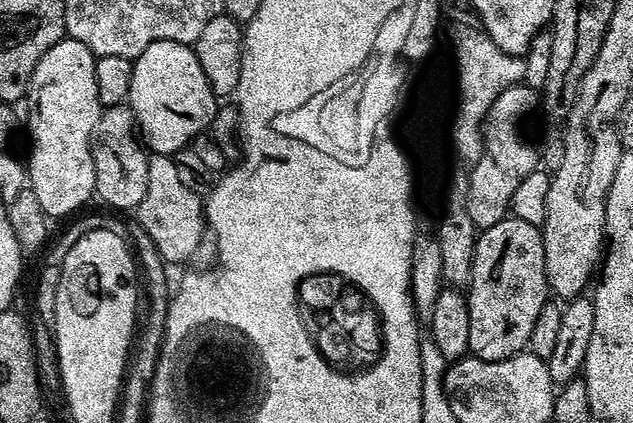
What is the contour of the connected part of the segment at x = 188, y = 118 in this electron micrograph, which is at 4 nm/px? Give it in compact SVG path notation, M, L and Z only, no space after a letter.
M150 42L146 50L132 61L132 77L127 103L136 117L138 135L146 145L147 151L161 156L172 156L178 150L189 147L192 140L207 129L208 123L218 107L218 98L212 92L210 82L206 82L206 74L202 74L202 66L198 66L195 51L187 44L170 42Z

